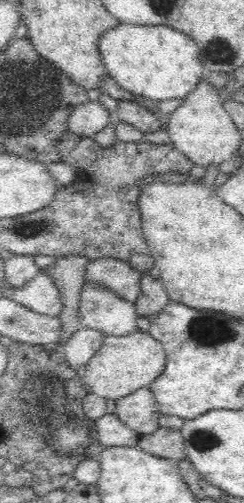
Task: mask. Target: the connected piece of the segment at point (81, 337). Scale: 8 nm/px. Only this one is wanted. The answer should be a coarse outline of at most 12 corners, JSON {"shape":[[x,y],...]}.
{"shape":[[81,327],[64,343],[62,354],[75,370],[86,365],[106,335]]}

